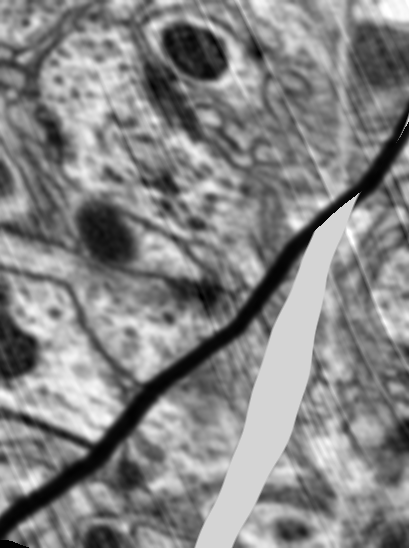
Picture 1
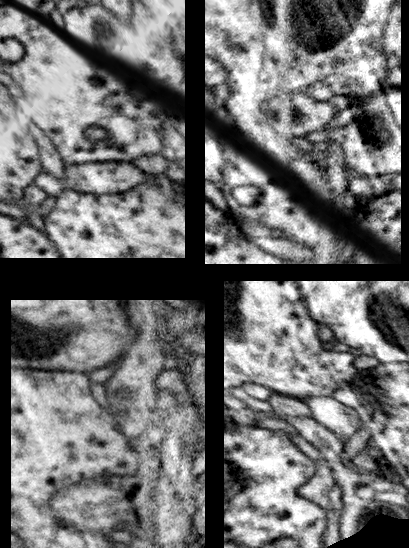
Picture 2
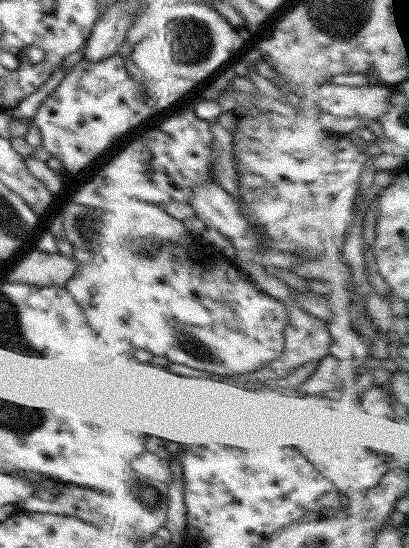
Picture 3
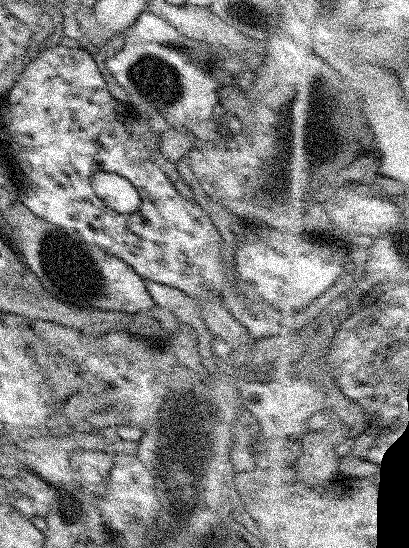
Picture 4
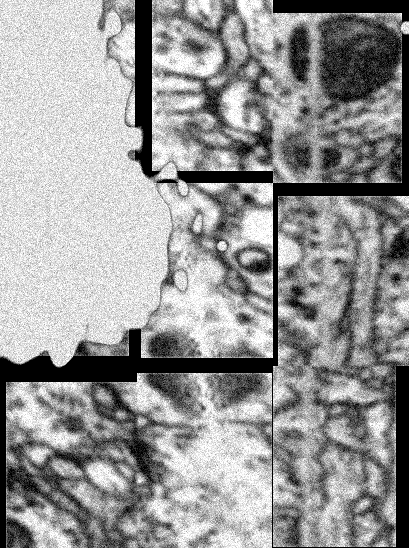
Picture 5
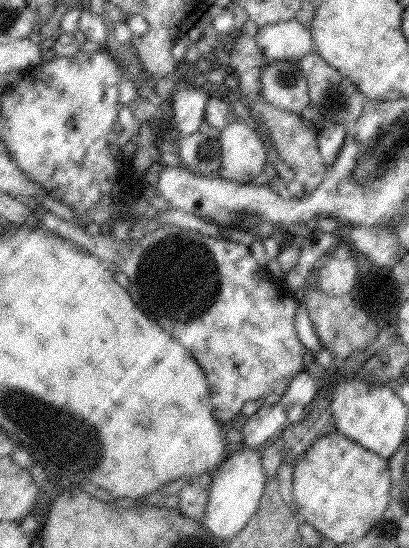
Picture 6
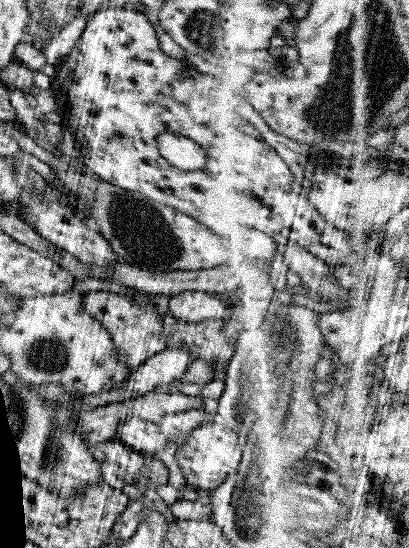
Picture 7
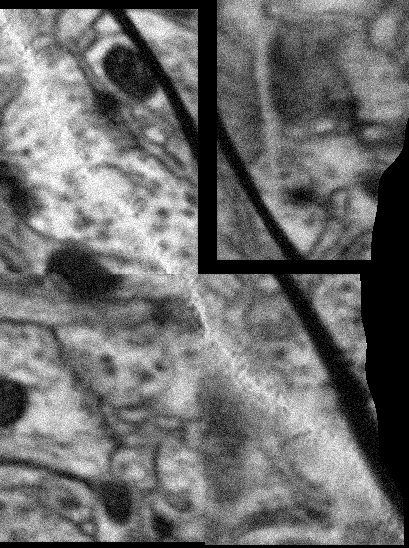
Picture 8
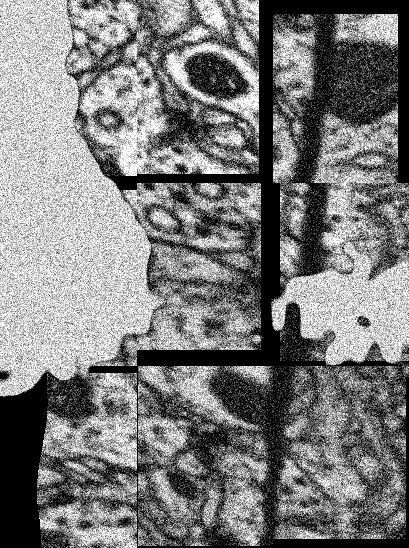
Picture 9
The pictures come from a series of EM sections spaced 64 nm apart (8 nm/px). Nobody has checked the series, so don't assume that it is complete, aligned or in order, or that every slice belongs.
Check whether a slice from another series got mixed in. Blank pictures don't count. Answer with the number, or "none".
6

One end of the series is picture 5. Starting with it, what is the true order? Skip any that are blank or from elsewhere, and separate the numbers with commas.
5, 2, 9, 3, 1, 8, 4, 7

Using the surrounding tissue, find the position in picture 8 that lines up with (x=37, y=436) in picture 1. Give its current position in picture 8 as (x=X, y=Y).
(x=34, y=478)

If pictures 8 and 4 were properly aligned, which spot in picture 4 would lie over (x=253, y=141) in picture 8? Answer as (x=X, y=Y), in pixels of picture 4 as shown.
(x=279, y=177)

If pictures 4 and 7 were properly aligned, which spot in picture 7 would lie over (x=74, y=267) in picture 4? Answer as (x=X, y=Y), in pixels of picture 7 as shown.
(x=143, y=229)

